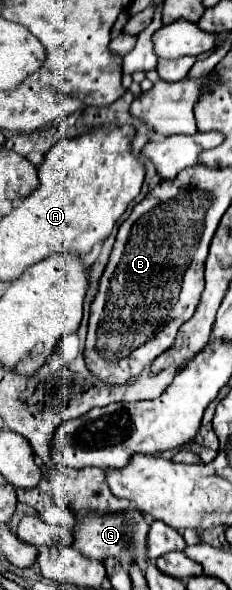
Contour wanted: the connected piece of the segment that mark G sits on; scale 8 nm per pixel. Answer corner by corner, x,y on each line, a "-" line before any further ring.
128,508
128,510
120,512
120,514
110,514
110,512
98,514
98,512
90,512
84,518
76,518
76,524
72,528
72,534
74,534
72,548
76,548
86,558
92,558
92,560
98,560
98,562
104,562
106,558
114,558
126,570
132,564
138,564
140,570
146,572
146,566
148,566
146,534
148,534
152,522
154,522
152,516
144,516
136,508

